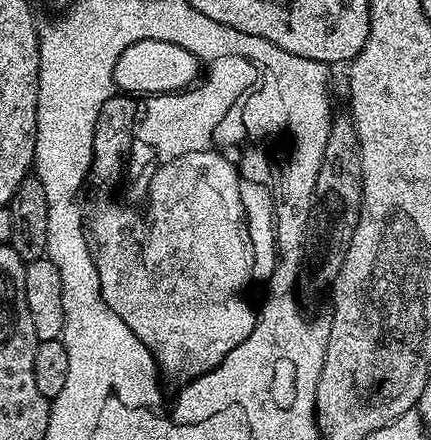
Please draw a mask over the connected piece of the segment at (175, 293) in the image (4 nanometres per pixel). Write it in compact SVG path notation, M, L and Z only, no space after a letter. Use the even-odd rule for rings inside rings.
M137 38L137 42L129 42L129 46L113 58L113 70L105 70L105 98L101 98L93 122L89 167L77 178L77 186L73 186L73 210L77 210L77 230L81 230L85 253L89 254L89 262L93 262L93 274L97 274L97 299L107 303L109 314L113 314L149 354L157 404L165 418L173 418L181 394L185 394L189 386L197 386L201 378L217 374L237 350L241 350L241 362L253 362L253 366L261 366L261 370L273 370L273 366L281 362L277 350L273 350L273 346L277 346L277 326L261 326L261 322L265 322L263 307L269 306L269 298L273 298L273 278L277 278L277 270L281 268L276 264L267 276L255 274L243 196L245 176L253 176L253 168L273 168L275 162L272 157L256 154L257 132L252 136L229 136L223 132L223 136L215 136L217 140L213 144L189 148L169 160L161 160L157 146L141 138L141 114L149 112L153 91L157 98L167 98L169 90L119 88L115 84L119 56L123 58L127 50L143 42L169 44L169 38ZM137 144L143 144L145 158L149 154L149 160L145 160L139 172L133 172ZM257 330L265 330L269 350L261 350L261 358L257 358L257 354L249 358L245 346L249 346L249 338L253 338Z

